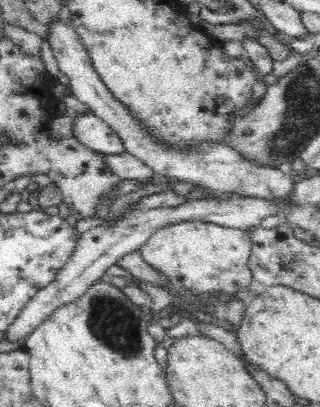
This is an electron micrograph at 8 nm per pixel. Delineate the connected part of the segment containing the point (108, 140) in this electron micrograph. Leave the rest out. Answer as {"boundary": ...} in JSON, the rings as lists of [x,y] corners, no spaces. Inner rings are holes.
{"boundary":[[[93,113],[75,114],[72,136],[87,148],[103,155],[121,154],[124,142],[113,127]]]}

